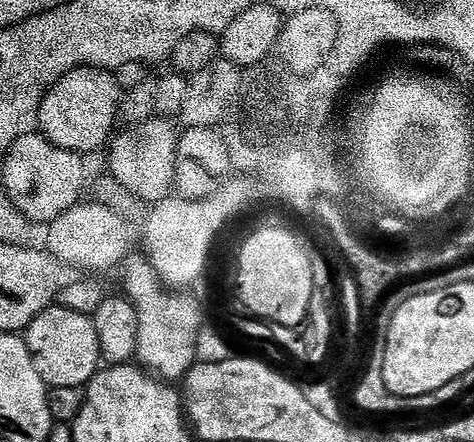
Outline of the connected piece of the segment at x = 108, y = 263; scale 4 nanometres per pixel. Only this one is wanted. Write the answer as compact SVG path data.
M82 201L76 207L67 209L67 213L48 224L47 231L49 254L54 255L56 259L62 259L67 265L77 268L82 273L101 273L97 271L109 271L117 266L120 268L130 254L130 224L125 223L123 217L111 213L111 209L103 209L103 205L95 201Z

